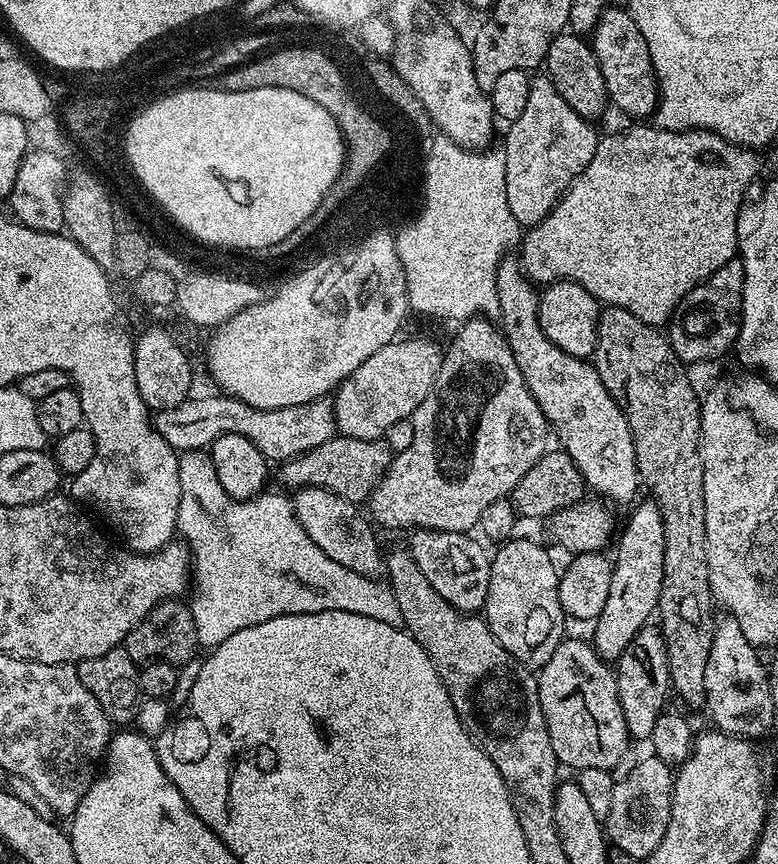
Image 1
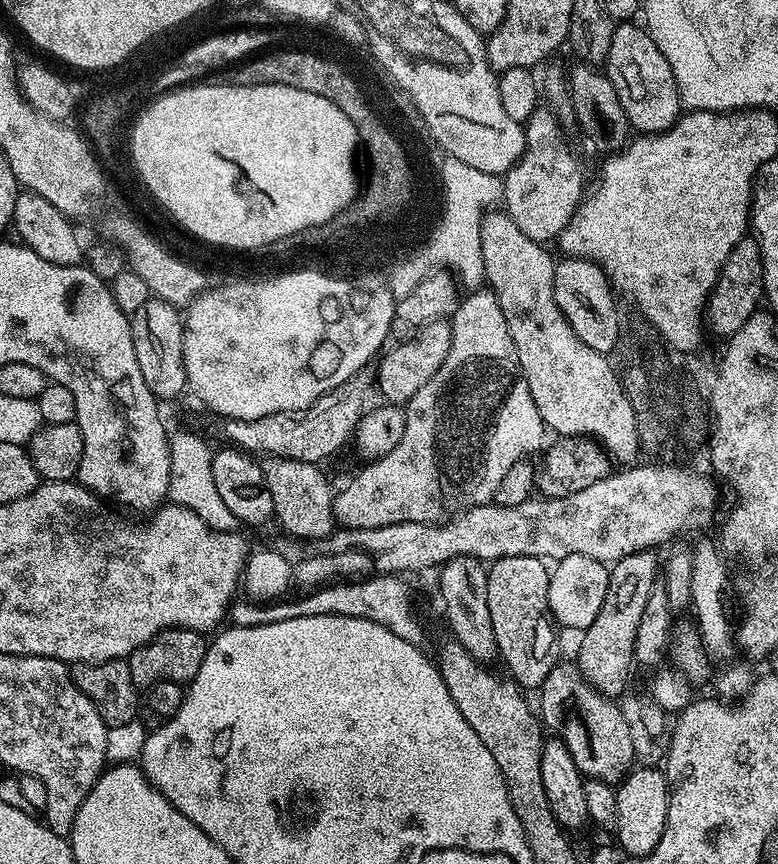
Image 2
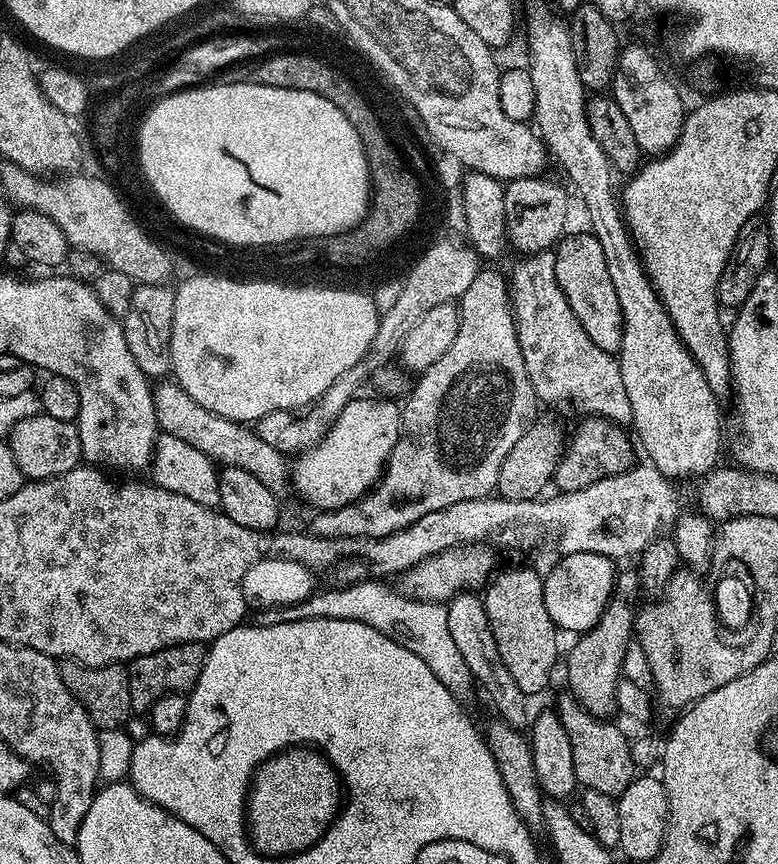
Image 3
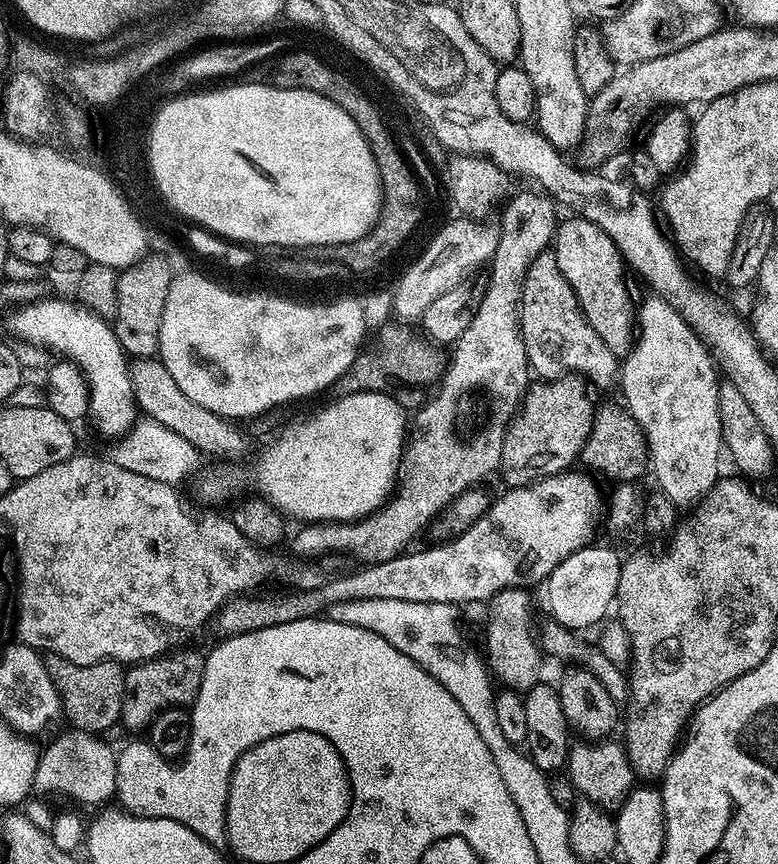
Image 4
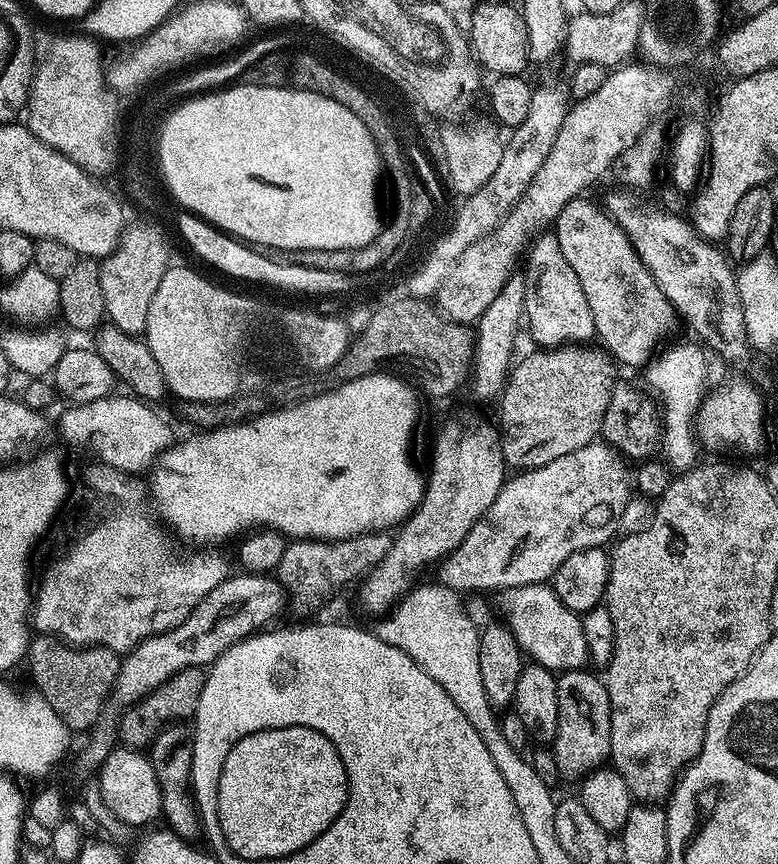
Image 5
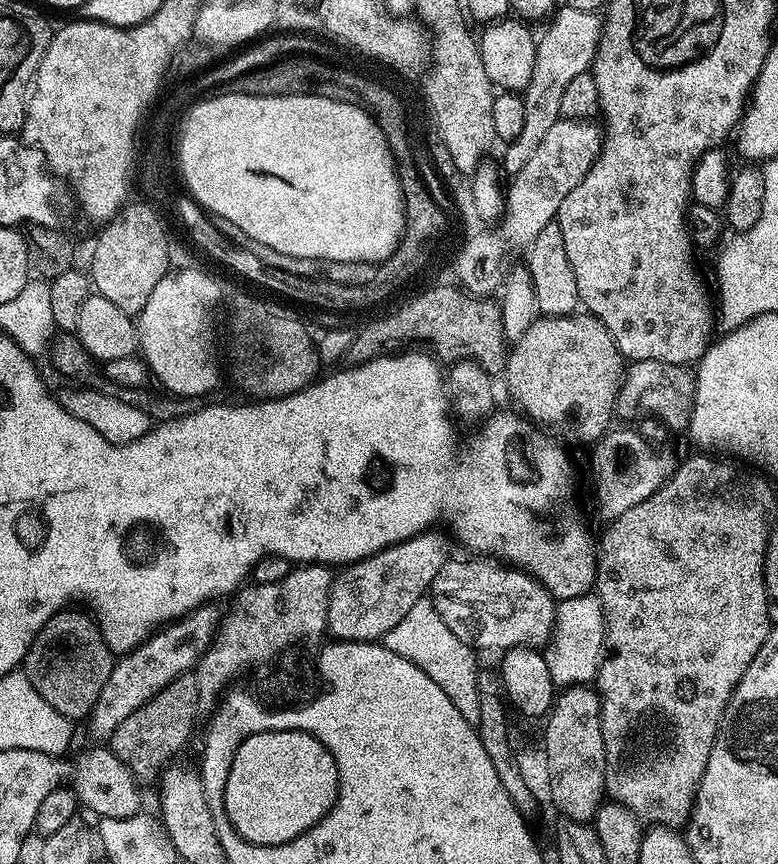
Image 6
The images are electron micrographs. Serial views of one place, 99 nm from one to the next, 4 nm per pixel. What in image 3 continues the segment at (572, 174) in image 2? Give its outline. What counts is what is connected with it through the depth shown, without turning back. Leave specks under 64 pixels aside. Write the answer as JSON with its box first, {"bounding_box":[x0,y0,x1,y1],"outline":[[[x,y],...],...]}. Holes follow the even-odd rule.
{"bounding_box":[504,174,568,254],"outline":[[[537,174],[521,180],[507,181],[504,189],[506,202],[507,243],[512,244],[520,254],[540,254],[555,249],[565,235],[568,224],[568,196],[563,183],[547,180],[547,175]]]}

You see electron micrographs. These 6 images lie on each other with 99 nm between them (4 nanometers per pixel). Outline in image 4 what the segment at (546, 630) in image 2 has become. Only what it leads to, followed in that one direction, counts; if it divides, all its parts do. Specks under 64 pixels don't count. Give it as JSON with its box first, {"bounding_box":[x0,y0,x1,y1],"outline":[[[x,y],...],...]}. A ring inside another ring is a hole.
{"bounding_box":[482,588,542,690],"outline":[[[502,588],[500,589],[500,593],[498,593],[497,596],[492,597],[492,599],[487,601],[486,604],[486,608],[488,608],[488,625],[486,625],[484,628],[484,648],[482,644],[482,652],[486,657],[489,673],[491,673],[491,675],[495,677],[499,683],[501,680],[501,682],[504,683],[501,685],[503,685],[503,687],[508,690],[527,690],[529,688],[533,688],[534,685],[541,679],[540,658],[542,659],[542,651],[537,637],[534,635],[534,628],[532,632],[532,600],[527,596],[528,594],[529,593],[523,588]]]}

